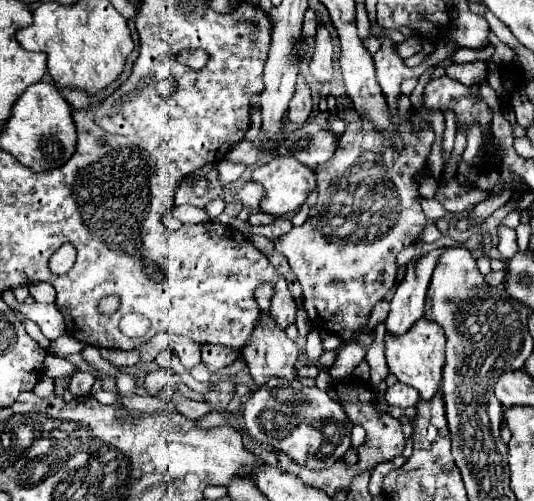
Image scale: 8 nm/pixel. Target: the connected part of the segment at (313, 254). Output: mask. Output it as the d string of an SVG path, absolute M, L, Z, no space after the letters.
M449 37L439 41L436 50L427 57L420 65L414 68L404 66L402 58L392 50L392 40L388 38L380 38L382 40L382 48L374 54L374 62L376 62L376 76L378 76L378 84L382 86L382 92L388 98L388 106L390 106L390 114L394 116L394 122L398 124L398 134L402 138L406 138L406 150L396 154L390 146L390 142L386 138L382 138L380 132L376 132L372 128L372 124L366 118L360 118L358 122L350 122L346 132L338 138L338 148L334 152L334 156L326 162L320 164L316 168L316 176L318 176L318 200L320 200L320 208L314 206L310 208L310 216L302 226L292 228L288 234L280 236L274 240L274 248L286 256L292 272L298 276L302 290L304 290L304 308L310 316L310 322L314 328L318 330L326 330L330 334L340 336L344 342L352 340L358 346L362 346L364 350L368 350L374 342L374 330L366 330L368 318L372 308L376 306L378 300L382 300L388 290L394 286L396 280L396 254L418 242L422 236L422 228L426 226L426 216L420 208L420 204L416 202L418 198L418 184L412 180L412 176L416 174L418 168L422 168L422 164L426 164L426 158L430 154L430 146L434 142L434 130L432 128L424 128L418 134L414 134L414 130L406 120L400 120L396 114L396 98L400 96L400 82L406 78L417 78L422 75L428 67L434 63L443 61L451 57L459 46Z

